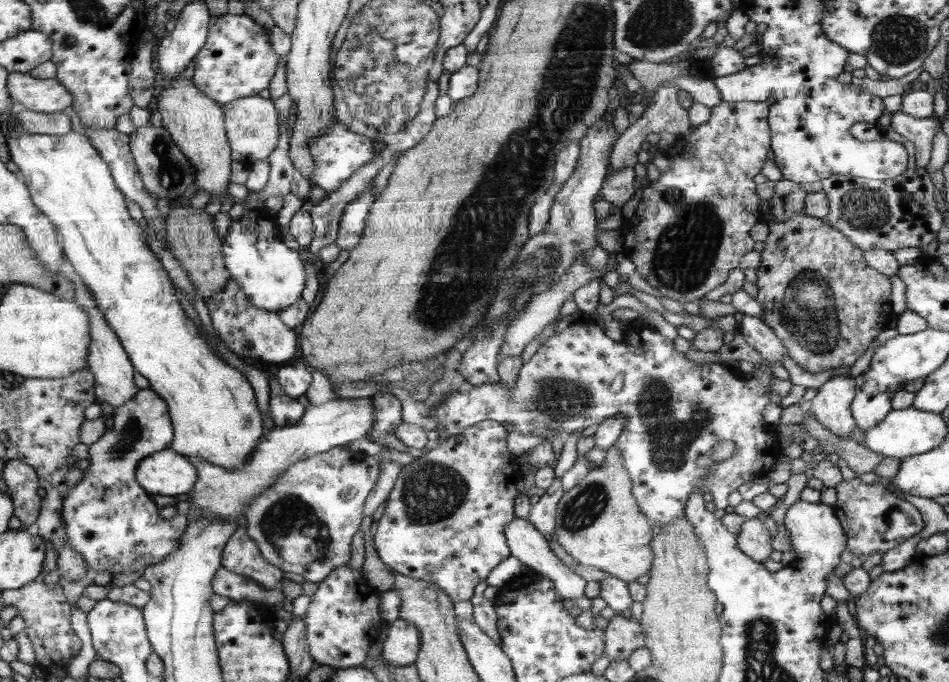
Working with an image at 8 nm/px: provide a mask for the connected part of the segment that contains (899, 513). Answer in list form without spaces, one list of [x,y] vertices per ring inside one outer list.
[[[857,476],[852,480],[840,481],[834,490],[838,501],[833,510],[847,537],[847,548],[862,563],[874,552],[886,553],[924,530],[924,518],[918,509],[880,483],[865,483]]]

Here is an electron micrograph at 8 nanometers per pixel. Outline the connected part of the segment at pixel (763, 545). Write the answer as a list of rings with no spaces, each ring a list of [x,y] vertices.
[[[746,519],[742,530],[737,534],[737,546],[755,562],[765,563],[772,554],[772,539],[764,522],[759,519]]]

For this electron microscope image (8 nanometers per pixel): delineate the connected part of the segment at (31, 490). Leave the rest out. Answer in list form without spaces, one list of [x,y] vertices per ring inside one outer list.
[[[20,460],[4,461],[2,480],[6,482],[13,499],[16,513],[14,516],[22,521],[22,527],[35,529],[37,518],[40,516],[40,502],[38,496],[38,476],[36,470],[29,463]]]

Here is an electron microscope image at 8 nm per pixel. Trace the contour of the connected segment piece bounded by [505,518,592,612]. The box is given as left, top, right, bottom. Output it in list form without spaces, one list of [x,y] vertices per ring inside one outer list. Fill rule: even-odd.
[[[517,518],[516,521],[510,522],[505,530],[505,535],[508,538],[511,554],[520,560],[520,563],[524,566],[542,574],[542,577],[548,578],[556,587],[562,600],[574,600],[574,606],[578,606],[582,612],[591,610],[592,599],[584,595],[587,581],[581,575],[574,574],[572,569],[565,566],[554,555],[548,540],[527,519]]]

